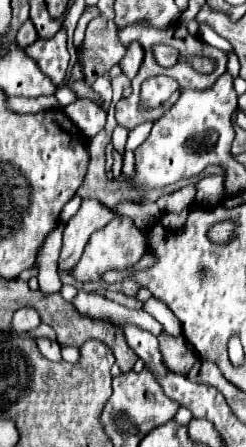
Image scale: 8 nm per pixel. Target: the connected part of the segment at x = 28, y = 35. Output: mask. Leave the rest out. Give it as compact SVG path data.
M27 21L27 23L17 31L17 45L25 49L25 47L29 47L31 43L35 43L35 39L37 39L37 31L35 31L33 23Z

